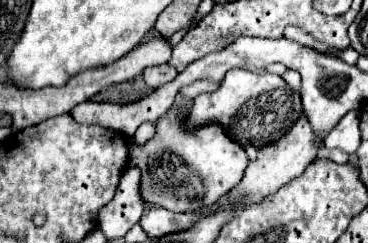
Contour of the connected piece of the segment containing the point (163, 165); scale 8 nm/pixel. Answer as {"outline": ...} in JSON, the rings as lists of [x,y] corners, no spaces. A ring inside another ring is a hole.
{"outline":[[[181,104],[181,106],[165,112],[161,118],[157,118],[157,122],[155,122],[157,132],[155,132],[153,140],[149,140],[145,146],[133,144],[133,138],[129,138],[129,164],[125,166],[125,170],[129,170],[129,168],[141,170],[141,180],[145,186],[141,186],[139,190],[141,190],[141,198],[145,204],[163,206],[171,212],[197,212],[205,206],[213,206],[223,194],[227,194],[231,188],[235,188],[243,178],[243,172],[247,168],[247,162],[249,162],[243,146],[237,146],[235,140],[229,140],[229,136],[225,134],[221,124],[217,124],[217,122],[205,124],[201,128],[185,128],[187,118],[189,118],[189,110],[185,104]],[[185,164],[187,164],[187,170],[197,174],[203,182],[203,196],[201,198],[181,196],[181,178],[185,178]]]}

